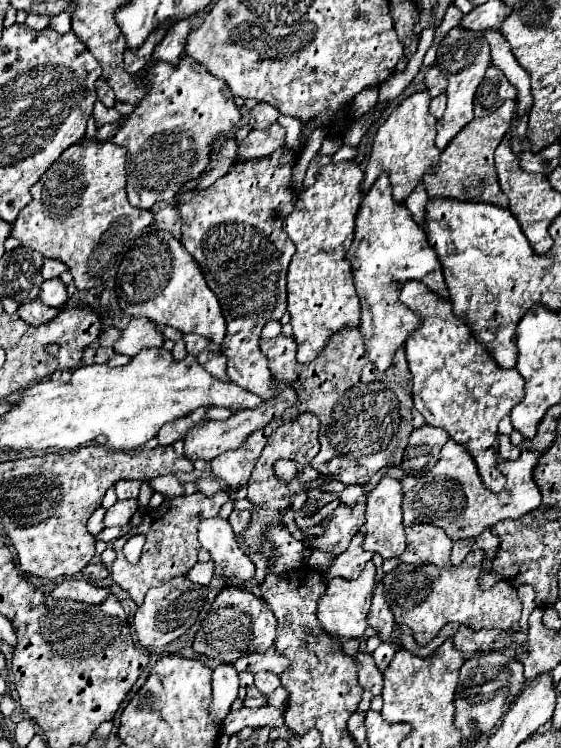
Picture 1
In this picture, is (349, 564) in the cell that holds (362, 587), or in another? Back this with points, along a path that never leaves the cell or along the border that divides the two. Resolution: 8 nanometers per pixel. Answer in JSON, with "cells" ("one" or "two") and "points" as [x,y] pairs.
{"cells":"two","points":[[326,580],[334,579],[334,577],[357,579],[365,569],[365,566],[372,562]]}

